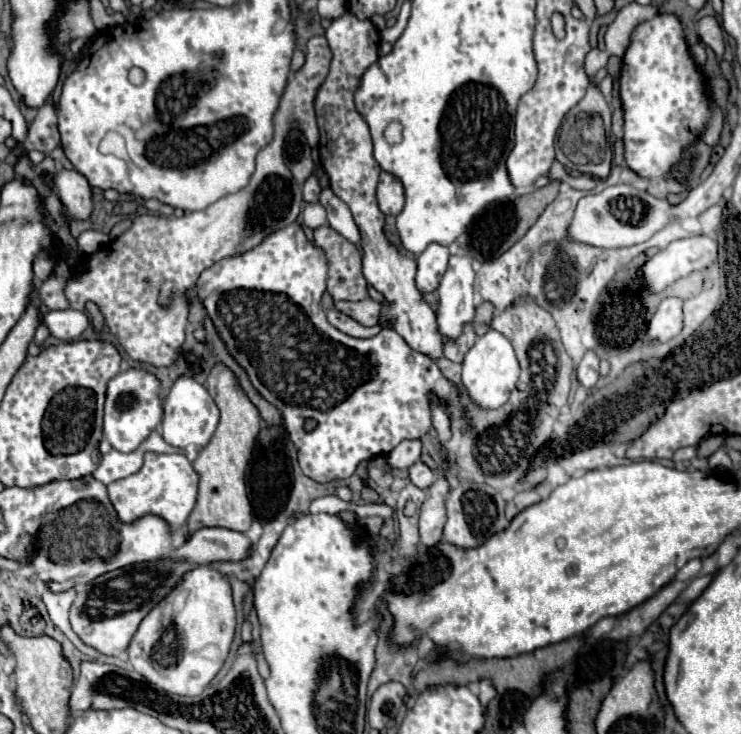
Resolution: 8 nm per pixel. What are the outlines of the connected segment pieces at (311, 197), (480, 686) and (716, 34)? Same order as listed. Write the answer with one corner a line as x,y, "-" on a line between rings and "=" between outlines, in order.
313,173
309,179
305,179
303,183
303,199
307,203
317,203
319,201
319,193
321,193
321,185
317,181
317,175
=
481,679
481,681
477,683
477,691
479,691
479,701
481,701
481,705
485,705
485,707
487,707
487,705
495,699
495,695
497,695
491,679
=
705,16
697,23
697,33
705,45
709,45
717,57
723,57
725,45
723,45
723,35
721,26
714,16

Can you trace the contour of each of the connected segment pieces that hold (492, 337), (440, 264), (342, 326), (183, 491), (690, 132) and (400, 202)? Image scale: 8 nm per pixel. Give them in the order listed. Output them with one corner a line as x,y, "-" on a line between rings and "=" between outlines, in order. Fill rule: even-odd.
489,329
483,337
475,341
475,345
465,353
463,361
463,385
469,391
469,399
481,409
497,409
501,407
511,391
515,389
519,379
519,361
511,343
495,329
=
429,245
417,259
417,289
421,293
433,293
439,287
441,277
447,271
449,249
443,245
=
331,309
331,311
327,311
327,319
329,319
329,323
331,323
333,327
337,327
339,331
343,331
343,333
347,333
347,335
351,335
351,337
373,337
373,335
377,335
377,333
381,331
381,328
388,327
388,325
365,327
365,325
357,323
355,319
347,317
345,313
339,313
337,309
=
145,453
143,467
131,477
113,481
111,485
107,485
107,491
123,523
135,521
147,513
155,513
163,517
171,525
171,529
179,529
185,525
189,513
195,507
197,483
199,483
199,475
195,473
191,461
183,453
177,455
=
655,15
653,19
641,23
633,31
621,71
621,101
625,111
625,161
633,171
651,181
649,193
681,193
683,185
675,185
675,181
671,181
669,177
671,165
675,165
675,161
679,161
679,153
687,145
691,145
693,135
701,135
703,127
709,121
711,109
709,101
703,101
703,77
699,77
695,61
689,55
679,19
675,15
=
383,171
377,187
377,199
379,199
379,209
385,215
399,215
405,205
403,183
395,175

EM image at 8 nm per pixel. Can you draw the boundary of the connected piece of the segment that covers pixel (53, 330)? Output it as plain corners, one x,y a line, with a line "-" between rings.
61,309
61,311
45,311
43,325
49,333
59,341
75,341
89,325
89,317
85,311

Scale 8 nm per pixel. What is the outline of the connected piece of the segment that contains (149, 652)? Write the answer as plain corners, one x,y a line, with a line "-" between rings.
209,563
187,571
183,579
171,589
171,593
147,613
147,617
141,621
139,629
135,631
129,643
127,655
135,671
147,677
147,681
151,681
153,685
159,685
167,693
193,697
203,693
209,681
223,667
233,637
235,637
235,607
233,607
231,583
227,575
221,575
217,571
217,563

